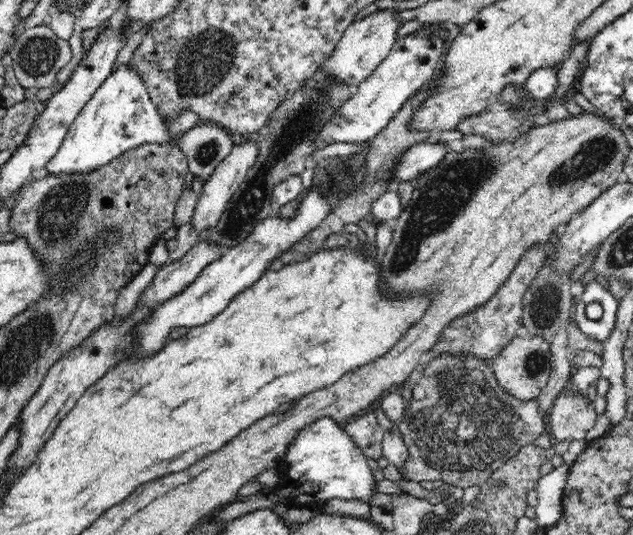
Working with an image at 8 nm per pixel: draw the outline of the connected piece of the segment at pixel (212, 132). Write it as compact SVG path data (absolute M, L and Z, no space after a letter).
M199 123L179 137L177 146L185 157L193 177L200 176L202 185L214 167L231 153L236 139L221 126Z

